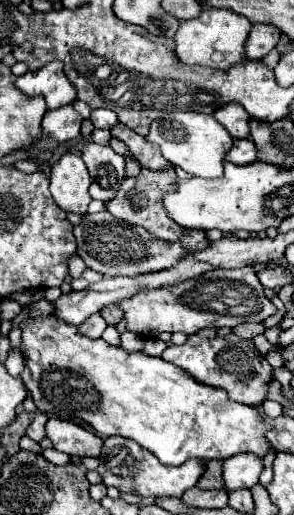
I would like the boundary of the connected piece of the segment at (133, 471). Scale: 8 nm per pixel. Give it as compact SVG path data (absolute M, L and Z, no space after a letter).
M107 438L101 448L99 456L99 468L97 472L103 478L103 484L115 486L119 492L135 492L139 496L169 496L169 498L181 498L185 490L193 488L203 474L203 462L201 460L187 460L181 466L165 466L159 464L159 460L147 452L145 448L139 448L135 440L127 438Z

